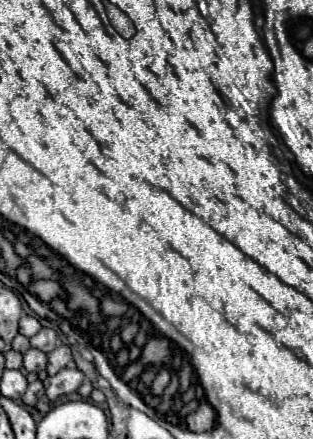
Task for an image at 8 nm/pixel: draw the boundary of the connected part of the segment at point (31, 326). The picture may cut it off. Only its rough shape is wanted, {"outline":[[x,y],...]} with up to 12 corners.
{"outline":[[35,316],[19,320],[19,334],[35,336],[41,328]]}

